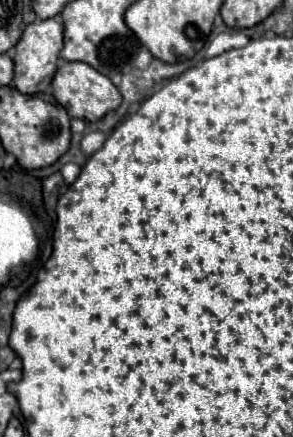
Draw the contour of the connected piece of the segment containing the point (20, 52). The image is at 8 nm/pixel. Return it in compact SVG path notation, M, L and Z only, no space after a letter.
M37 19L37 21L29 23L23 31L21 41L15 45L15 57L13 57L15 89L23 91L23 95L35 95L35 93L45 91L55 75L61 47L63 47L63 25L57 19L45 19L45 21Z

